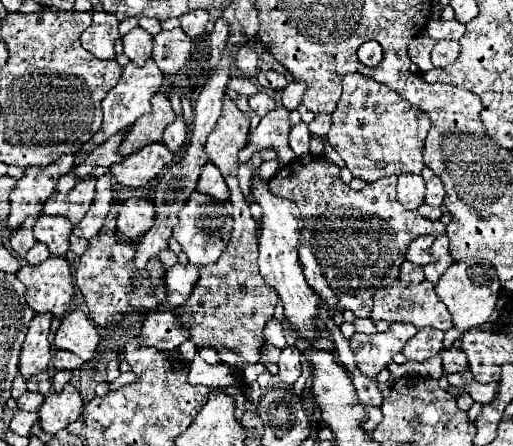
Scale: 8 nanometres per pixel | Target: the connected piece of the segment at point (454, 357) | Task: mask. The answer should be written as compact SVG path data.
M449 349L449 351L441 351L441 359L443 359L443 369L447 373L461 373L467 371L467 357L463 351L459 349Z

